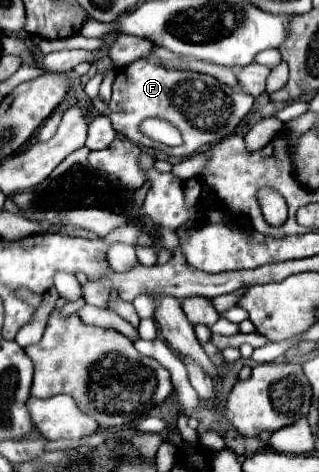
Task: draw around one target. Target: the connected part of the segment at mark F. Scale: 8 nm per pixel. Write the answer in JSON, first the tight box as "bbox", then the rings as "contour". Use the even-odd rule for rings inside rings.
{"bbox":[87,59,253,157],"contour":[[[139,59],[115,75],[113,95],[103,111],[99,111],[93,103],[87,103],[87,117],[111,119],[111,125],[117,133],[125,135],[127,139],[131,139],[141,147],[151,147],[153,143],[149,137],[141,133],[139,129],[141,123],[149,117],[163,119],[179,129],[183,143],[179,147],[169,147],[159,143],[159,147],[151,147],[151,149],[159,149],[171,157],[191,157],[193,153],[209,147],[209,143],[215,145],[223,137],[231,135],[251,107],[253,107],[251,95],[243,91],[235,91],[229,85],[219,83],[211,75],[165,69],[149,59]]]}

